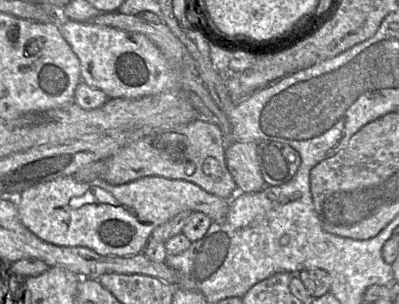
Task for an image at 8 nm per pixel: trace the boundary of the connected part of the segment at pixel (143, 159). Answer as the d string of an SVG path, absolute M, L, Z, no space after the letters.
M197 118L188 124L143 137L120 149L106 160L107 170L102 179L111 185L122 185L146 176L182 179L192 182L208 193L232 199L237 184L225 162L225 142L220 128Z

